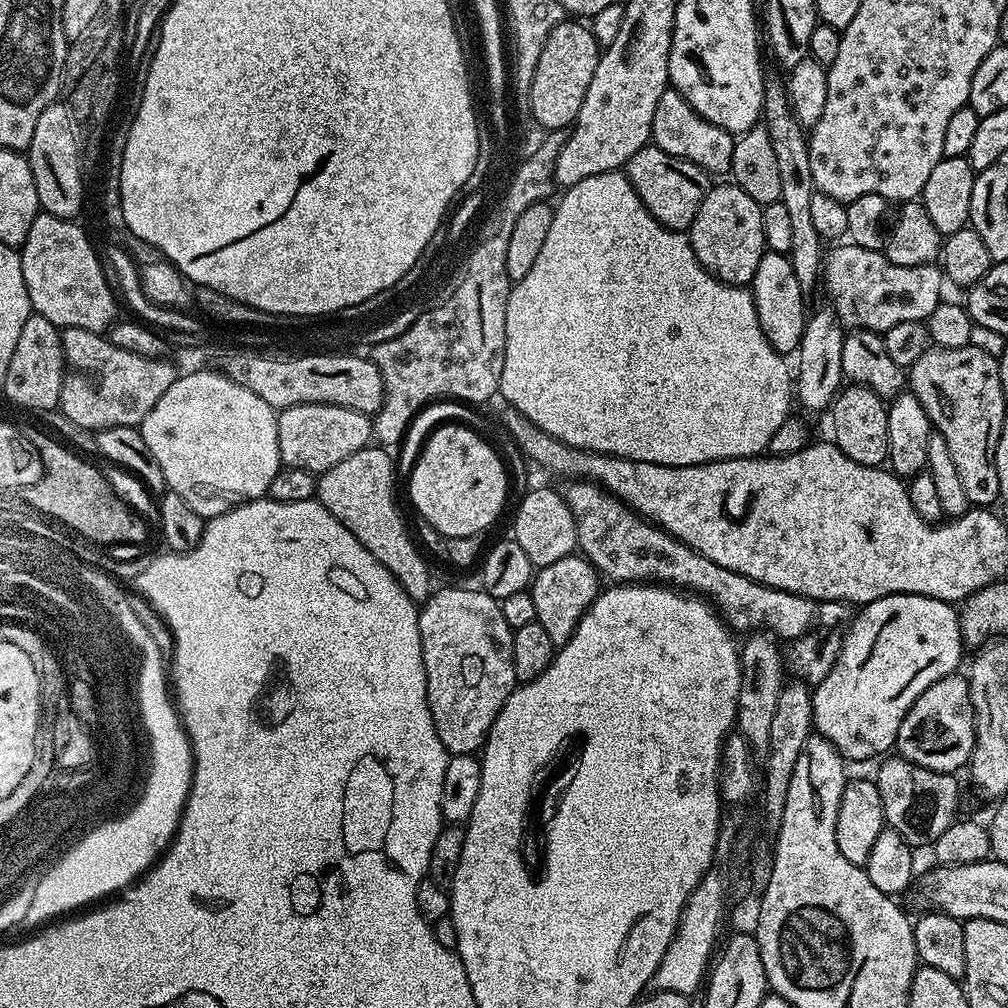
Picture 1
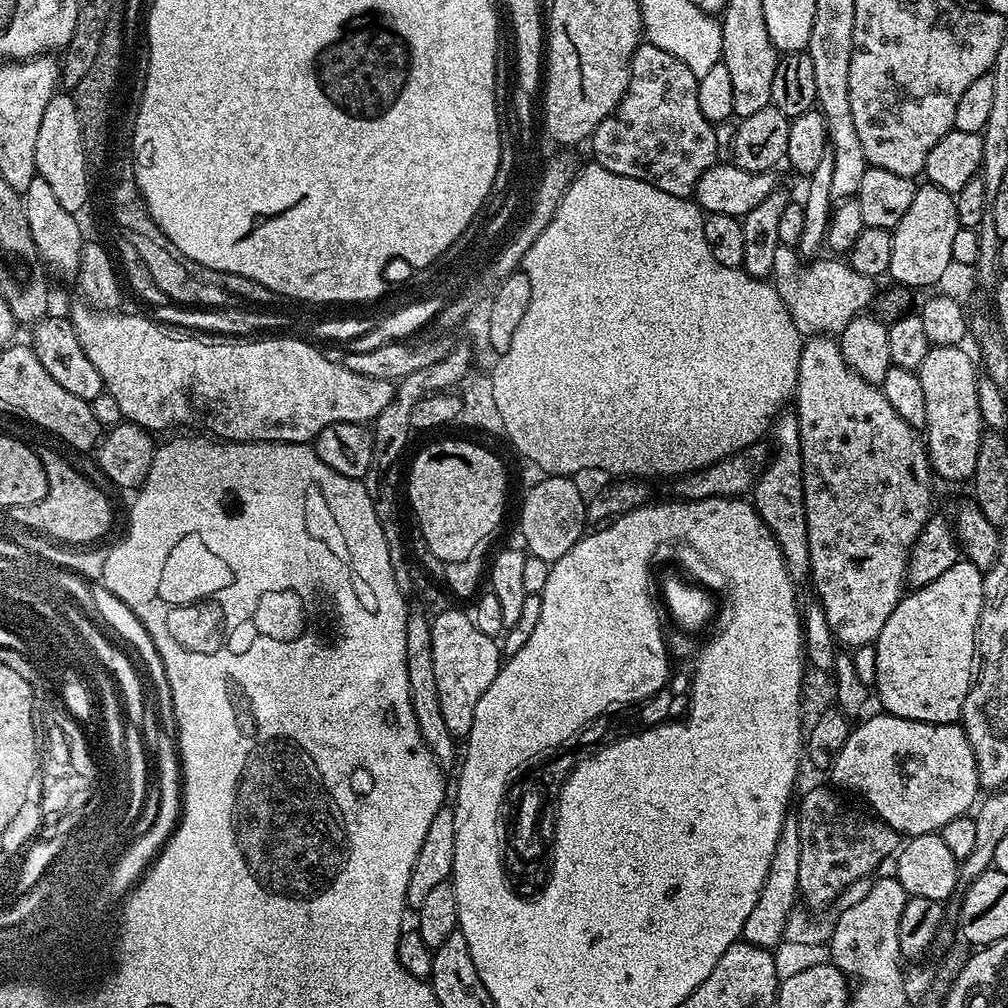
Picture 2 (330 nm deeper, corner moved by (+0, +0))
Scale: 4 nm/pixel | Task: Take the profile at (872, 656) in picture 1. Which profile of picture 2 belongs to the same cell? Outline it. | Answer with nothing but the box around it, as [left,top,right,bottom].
[874,559,984,724]

